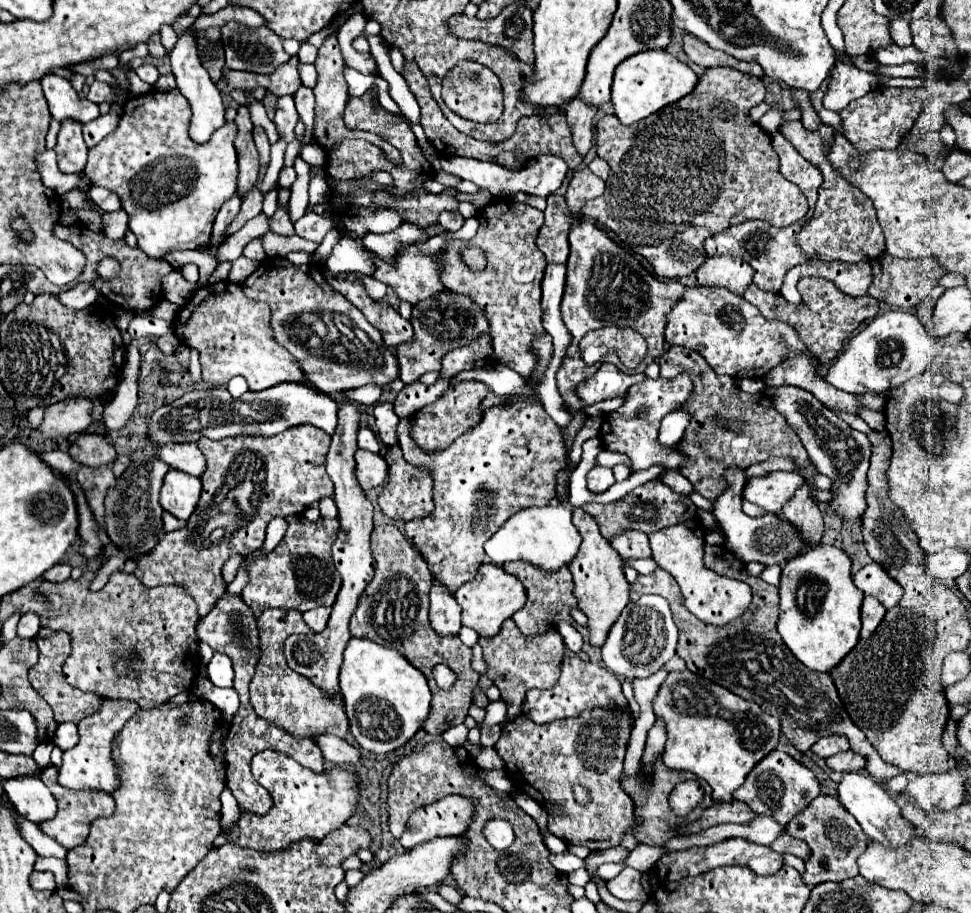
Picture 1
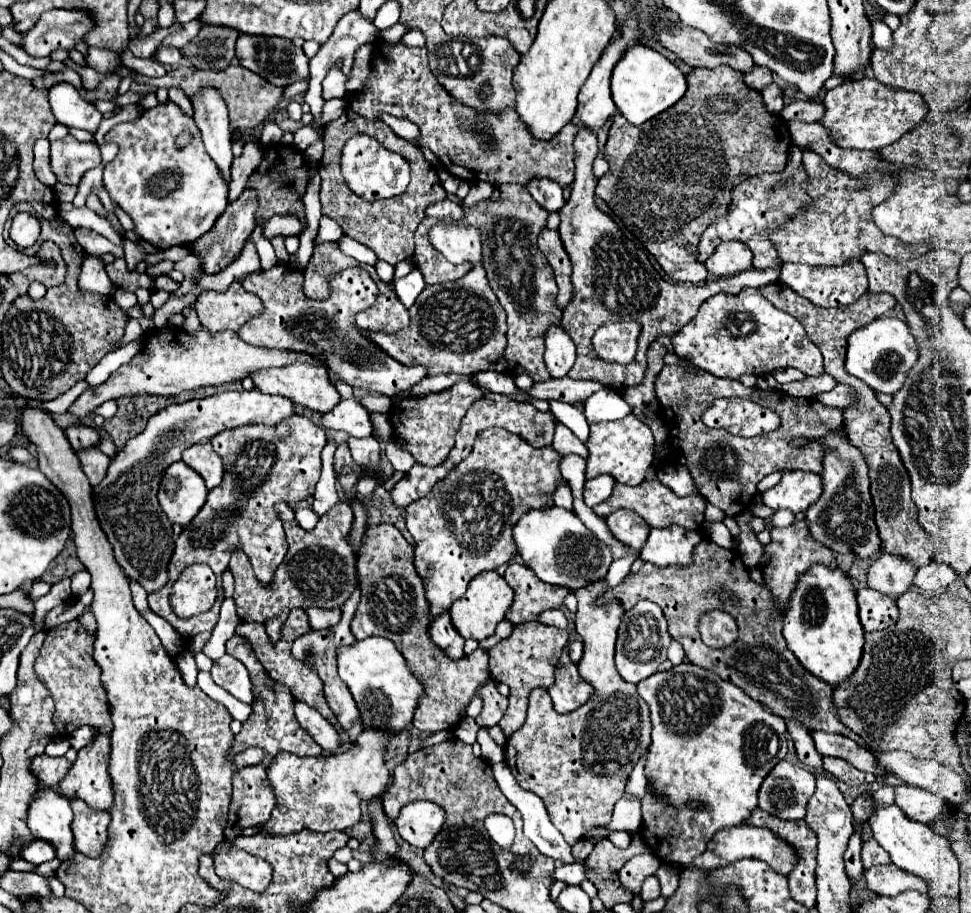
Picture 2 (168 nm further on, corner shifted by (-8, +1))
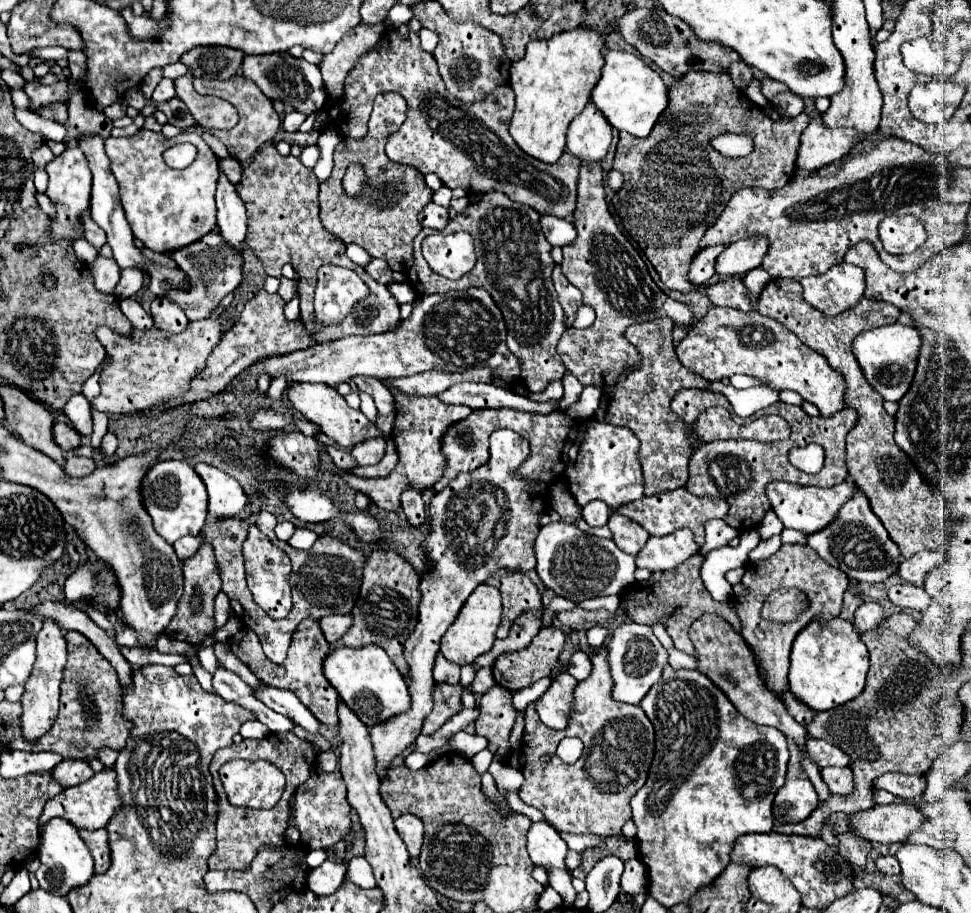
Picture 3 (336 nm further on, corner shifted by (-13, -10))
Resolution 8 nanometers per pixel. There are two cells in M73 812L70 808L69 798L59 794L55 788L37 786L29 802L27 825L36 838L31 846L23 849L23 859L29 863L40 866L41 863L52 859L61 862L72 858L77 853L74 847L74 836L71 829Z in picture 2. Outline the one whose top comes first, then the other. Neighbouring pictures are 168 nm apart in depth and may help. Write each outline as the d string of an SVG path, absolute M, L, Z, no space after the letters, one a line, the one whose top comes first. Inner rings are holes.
M37 786L29 802L27 825L36 839L43 839L56 846L57 859L61 862L77 853L72 821L69 798L59 794L55 788Z
M36 839L31 846L23 849L23 859L40 866L41 863L57 859L56 846L43 839Z

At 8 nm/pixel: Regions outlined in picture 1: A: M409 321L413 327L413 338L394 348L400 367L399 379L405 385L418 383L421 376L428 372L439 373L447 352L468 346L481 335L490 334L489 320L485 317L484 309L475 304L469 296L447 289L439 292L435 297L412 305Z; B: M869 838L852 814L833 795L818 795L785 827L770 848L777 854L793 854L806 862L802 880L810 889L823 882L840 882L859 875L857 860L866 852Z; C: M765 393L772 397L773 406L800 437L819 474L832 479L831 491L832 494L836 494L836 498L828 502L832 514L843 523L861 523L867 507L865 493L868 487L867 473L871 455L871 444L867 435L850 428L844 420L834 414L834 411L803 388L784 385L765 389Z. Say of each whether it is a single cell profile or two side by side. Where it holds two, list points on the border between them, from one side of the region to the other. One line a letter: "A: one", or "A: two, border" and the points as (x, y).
A: one
B: two, border (785, 828), (793, 837), (798, 837), (808, 847), (809, 852), (805, 861)
C: one

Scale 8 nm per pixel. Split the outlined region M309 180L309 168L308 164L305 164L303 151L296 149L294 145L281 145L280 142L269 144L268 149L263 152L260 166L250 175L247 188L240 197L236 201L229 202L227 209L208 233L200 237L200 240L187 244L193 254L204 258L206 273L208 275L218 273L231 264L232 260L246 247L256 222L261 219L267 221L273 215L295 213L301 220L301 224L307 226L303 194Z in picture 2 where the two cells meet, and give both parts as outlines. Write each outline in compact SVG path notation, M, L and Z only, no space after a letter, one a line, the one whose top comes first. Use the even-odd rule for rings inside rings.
M269 144L263 152L263 158L258 169L253 171L247 183L247 188L255 189L259 201L257 220L267 221L273 215L295 213L303 226L307 226L305 220L305 207L303 194L310 180L308 164L305 164L304 153L294 145Z
M245 188L236 201L229 202L227 209L220 215L219 220L216 221L216 224L208 233L200 237L200 240L187 244L192 249L193 254L204 258L204 265L208 275L218 273L218 271L227 267L246 247L256 222L258 222L256 218L258 206L259 201L255 189Z

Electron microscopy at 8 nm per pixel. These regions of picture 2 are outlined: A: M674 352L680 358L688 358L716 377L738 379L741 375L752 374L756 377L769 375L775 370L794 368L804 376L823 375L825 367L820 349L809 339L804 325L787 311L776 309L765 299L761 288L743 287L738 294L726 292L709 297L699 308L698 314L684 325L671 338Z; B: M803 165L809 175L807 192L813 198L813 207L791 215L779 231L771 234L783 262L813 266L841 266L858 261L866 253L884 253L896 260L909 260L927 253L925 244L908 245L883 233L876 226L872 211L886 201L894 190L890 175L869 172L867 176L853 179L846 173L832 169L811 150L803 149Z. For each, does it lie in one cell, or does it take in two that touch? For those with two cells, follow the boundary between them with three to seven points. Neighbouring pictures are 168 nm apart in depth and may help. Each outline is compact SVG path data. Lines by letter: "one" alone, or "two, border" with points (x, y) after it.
A: one
B: one

